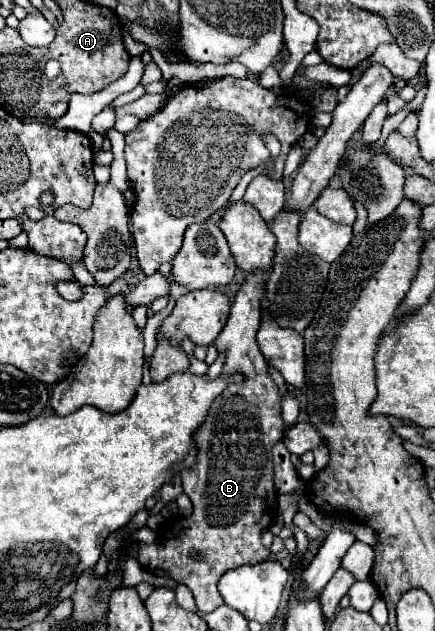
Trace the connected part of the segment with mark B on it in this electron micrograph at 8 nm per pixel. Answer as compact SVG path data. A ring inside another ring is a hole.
M255 271L245 277L245 283L241 291L237 293L233 305L231 305L231 315L227 319L227 325L215 339L215 347L219 353L225 355L225 365L221 375L233 375L241 373L245 377L243 383L231 383L211 405L205 423L195 431L193 441L197 447L197 463L191 469L181 471L181 483L185 495L193 503L193 513L189 517L177 517L167 523L167 527L161 533L161 545L155 543L139 543L137 551L137 561L155 577L169 577L175 583L187 585L195 597L197 609L201 615L207 615L215 611L219 605L223 605L221 593L217 589L219 577L235 567L247 565L247 563L261 563L271 557L271 551L263 547L261 543L261 533L267 531L267 527L273 521L273 501L275 501L275 487L273 487L273 445L281 441L283 433L287 431L287 423L281 419L281 395L277 385L267 373L267 363L257 347L255 335L259 329L261 313L261 297L263 297L263 287L265 287L267 275L263 271ZM189 549L199 549L205 557L203 559L193 559L189 555Z

